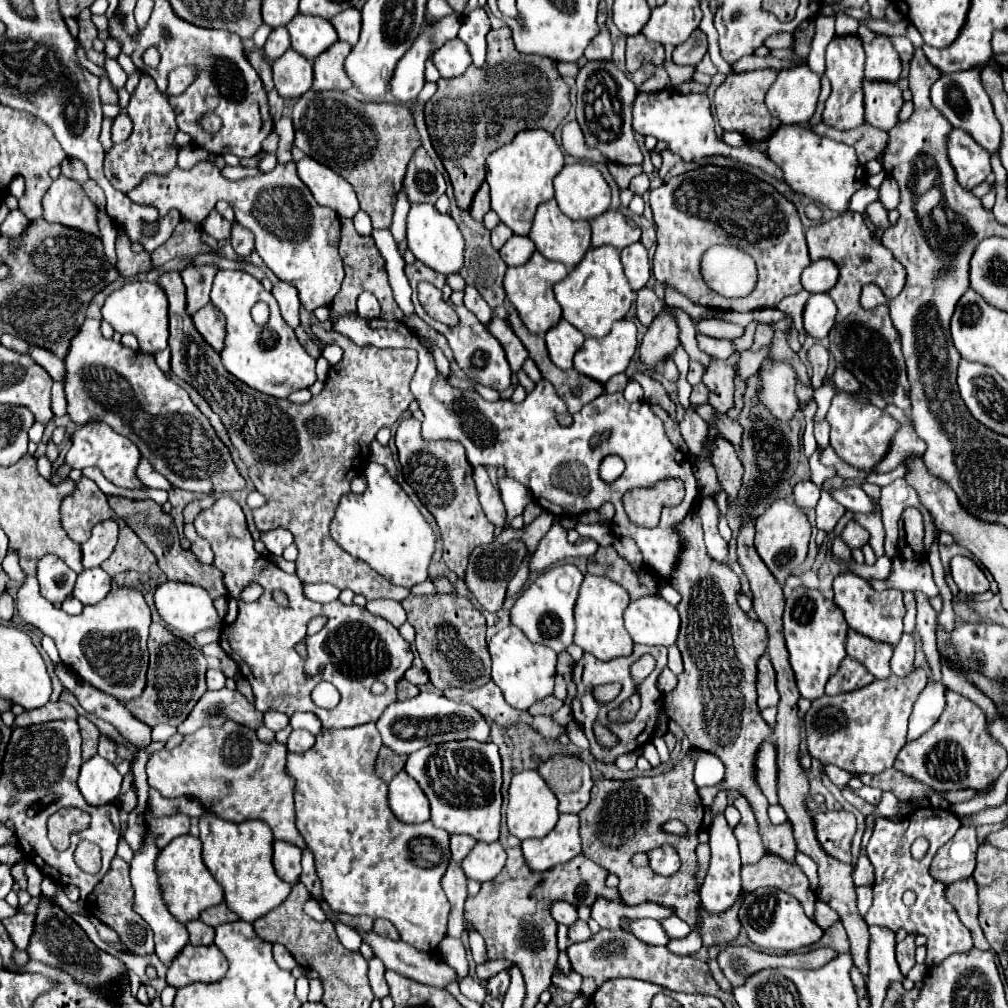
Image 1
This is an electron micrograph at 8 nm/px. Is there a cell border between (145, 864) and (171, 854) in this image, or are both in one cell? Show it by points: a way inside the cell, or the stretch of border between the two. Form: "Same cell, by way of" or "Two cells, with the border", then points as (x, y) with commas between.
Two cells, with the border (160, 849), (156, 859), (156, 873), (161, 896), (169, 912), (181, 924), (186, 925)

